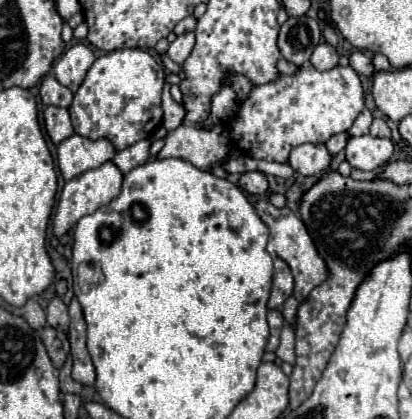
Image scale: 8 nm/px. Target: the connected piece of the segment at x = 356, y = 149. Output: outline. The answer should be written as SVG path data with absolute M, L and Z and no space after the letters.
M372 135L352 137L346 145L346 161L352 169L374 171L376 167L390 161L394 153L394 143L390 139L380 139Z

